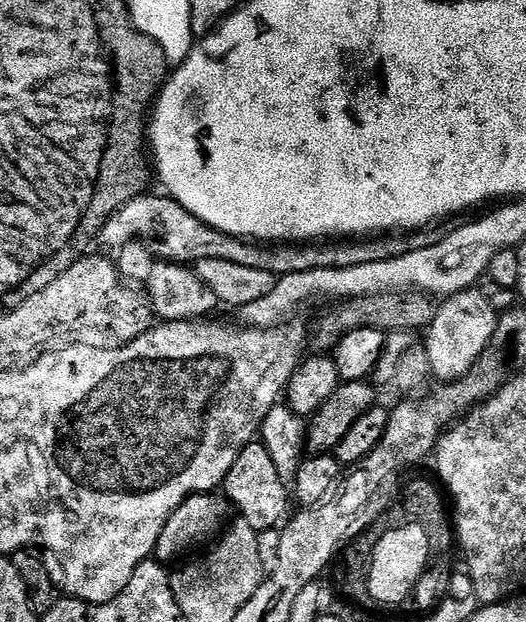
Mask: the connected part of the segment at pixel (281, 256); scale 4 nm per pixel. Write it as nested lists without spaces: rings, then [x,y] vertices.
[[[143,192],[124,204],[102,226],[100,242],[111,246],[114,252],[130,242],[144,242],[155,259],[163,262],[196,264],[200,260],[228,260],[244,264],[244,268],[260,268],[275,276],[292,272],[308,272],[316,268],[356,268],[356,264],[376,264],[376,260],[392,260],[420,248],[428,248],[439,239],[434,232],[414,232],[409,236],[378,236],[373,240],[338,240],[333,244],[263,244],[231,234],[224,234],[204,224],[179,202],[161,193]]]

